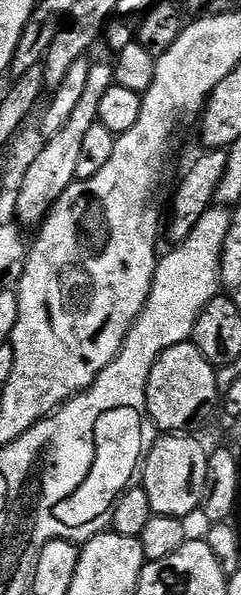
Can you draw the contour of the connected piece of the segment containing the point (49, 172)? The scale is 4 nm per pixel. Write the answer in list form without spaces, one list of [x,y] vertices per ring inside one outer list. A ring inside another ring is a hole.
[[[95,61],[88,72],[88,85],[80,95],[80,101],[72,111],[72,116],[68,116],[68,124],[64,124],[60,132],[49,135],[45,139],[46,147],[31,160],[30,167],[28,165],[25,167],[20,185],[17,187],[18,214],[23,218],[21,219],[23,223],[28,221],[41,223],[51,206],[58,201],[58,197],[76,180],[76,167],[80,164],[80,151],[84,148],[84,139],[88,137],[92,124],[99,121],[100,100],[104,100],[104,92],[108,92],[108,88],[112,85],[115,85],[113,65],[110,62]]]

